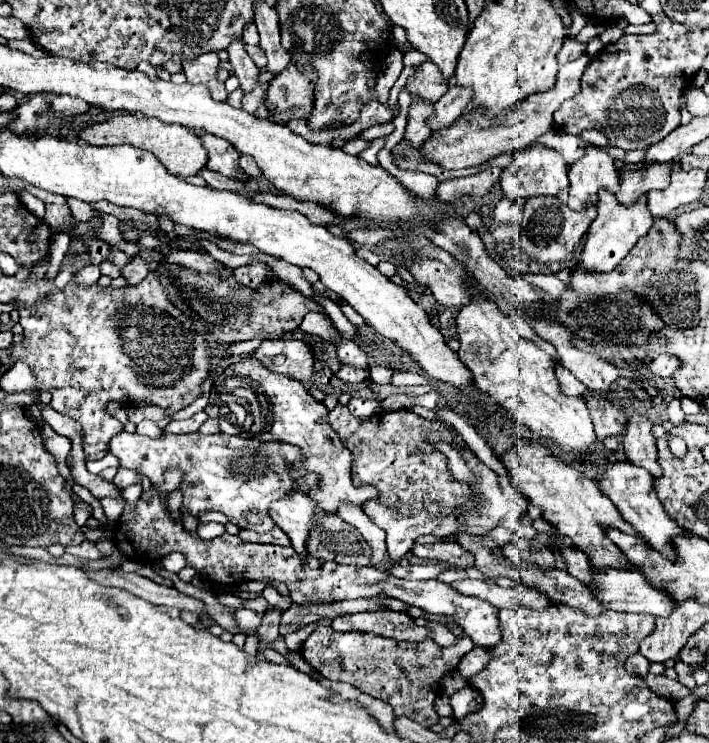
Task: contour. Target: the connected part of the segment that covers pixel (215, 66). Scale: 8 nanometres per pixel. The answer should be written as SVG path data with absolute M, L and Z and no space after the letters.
M215 52L211 54L201 54L199 58L193 58L193 60L187 60L183 62L183 74L187 76L187 82L189 84L205 84L211 92L211 96L219 102L225 102L225 98L229 96L227 90L225 90L225 84L219 82L215 78L219 70L219 58Z

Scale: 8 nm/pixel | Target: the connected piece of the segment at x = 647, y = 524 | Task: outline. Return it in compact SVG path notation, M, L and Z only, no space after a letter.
M617 460L617 462L607 462L607 468L603 476L599 478L599 490L605 494L619 510L623 520L633 526L635 534L639 534L651 548L661 552L667 558L673 558L673 548L671 548L671 538L677 534L687 534L677 522L673 522L665 510L663 504L659 502L655 490L653 490L653 476L643 470L641 466L635 466L627 460Z

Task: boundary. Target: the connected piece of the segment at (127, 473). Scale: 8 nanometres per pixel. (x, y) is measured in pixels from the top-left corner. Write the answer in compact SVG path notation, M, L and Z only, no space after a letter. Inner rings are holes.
M119 468L119 470L117 470L117 474L115 474L115 480L113 480L113 484L115 484L119 490L123 490L123 488L127 488L127 486L141 484L141 480L143 480L143 476L139 476L139 474L137 474L137 470Z

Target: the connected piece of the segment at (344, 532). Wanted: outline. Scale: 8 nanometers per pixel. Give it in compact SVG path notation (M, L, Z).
M323 514L325 522L321 522L321 528L315 528L309 536L307 542L307 552L319 560L331 560L337 564L357 564L357 566L371 566L371 546L367 546L363 542L363 536L359 534L359 530L355 530L355 526L343 522L341 518L333 516L333 514Z

